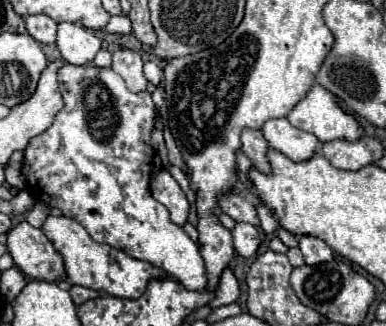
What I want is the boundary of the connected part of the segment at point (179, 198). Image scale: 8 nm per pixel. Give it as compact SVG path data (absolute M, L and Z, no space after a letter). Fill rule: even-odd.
M162 168L156 174L152 174L150 192L158 202L162 202L170 210L170 218L172 218L174 224L178 224L178 226L186 224L188 212L190 212L190 204L186 200L186 194L178 186L178 182L170 176L168 170Z

